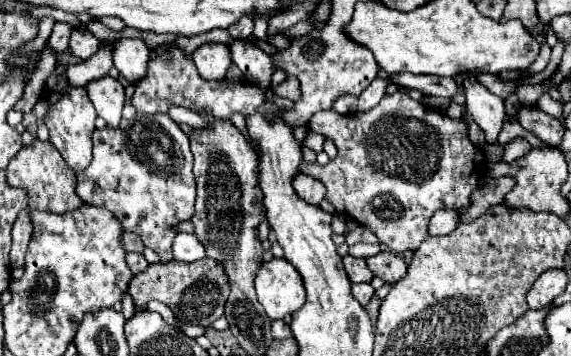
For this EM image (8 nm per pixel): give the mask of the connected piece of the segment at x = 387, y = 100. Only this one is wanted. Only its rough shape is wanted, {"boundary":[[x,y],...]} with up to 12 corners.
{"boundary":[[408,93],[312,115],[338,155],[336,211],[416,251],[472,205],[486,157],[468,123]]}

